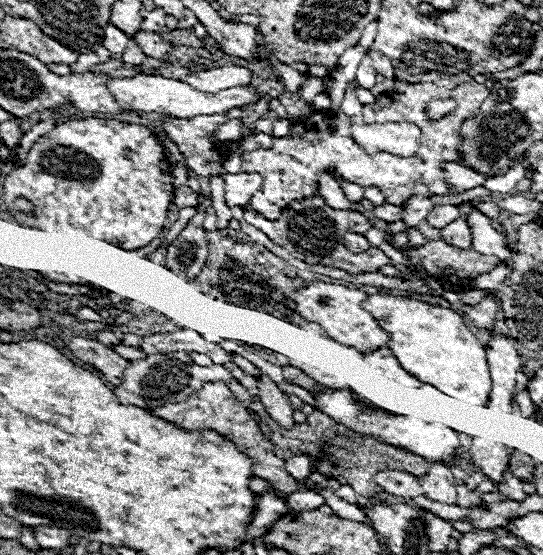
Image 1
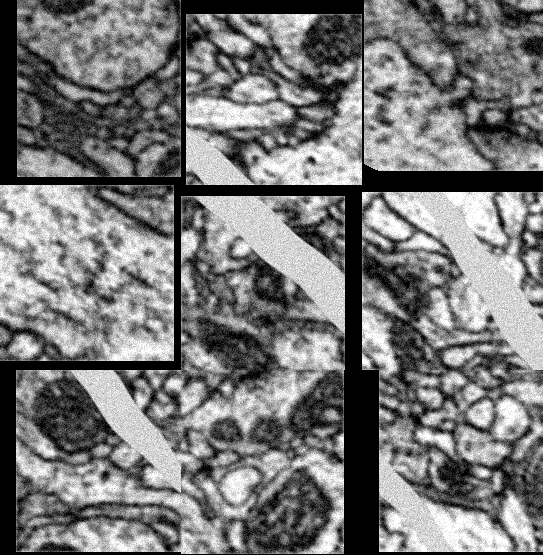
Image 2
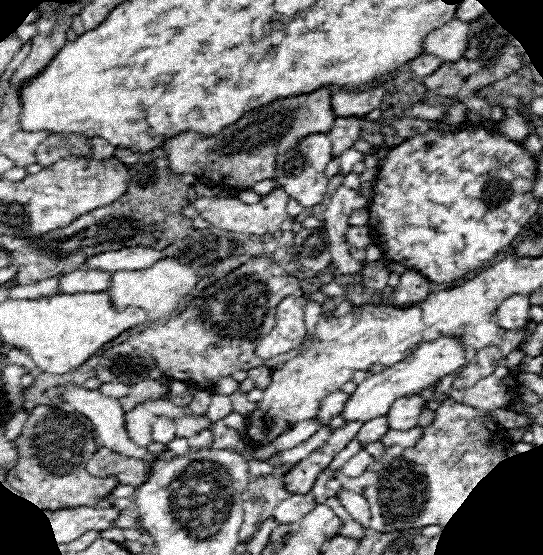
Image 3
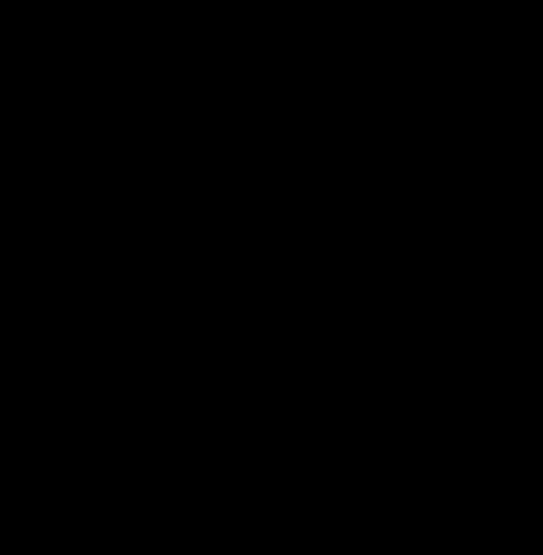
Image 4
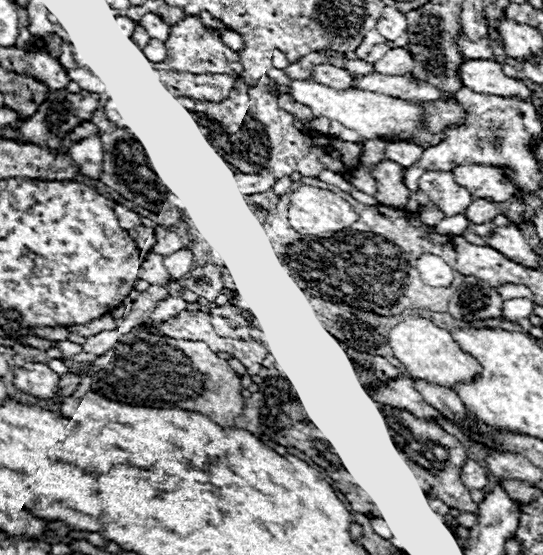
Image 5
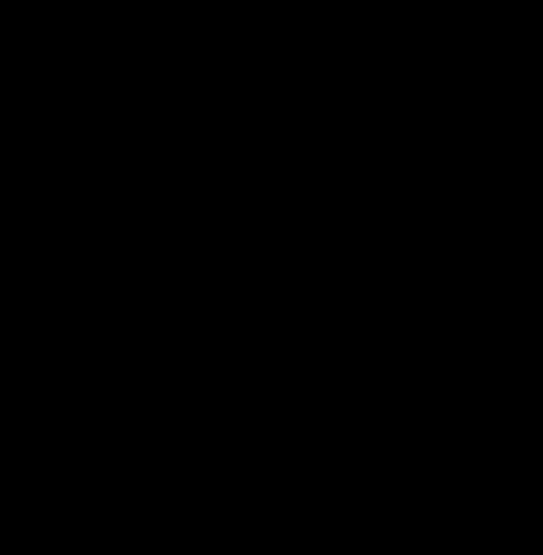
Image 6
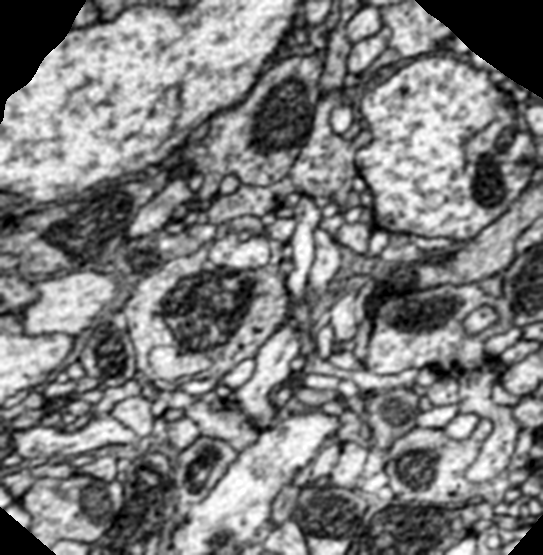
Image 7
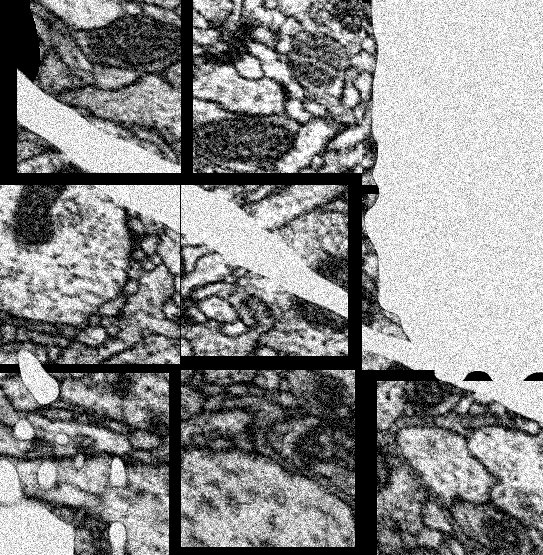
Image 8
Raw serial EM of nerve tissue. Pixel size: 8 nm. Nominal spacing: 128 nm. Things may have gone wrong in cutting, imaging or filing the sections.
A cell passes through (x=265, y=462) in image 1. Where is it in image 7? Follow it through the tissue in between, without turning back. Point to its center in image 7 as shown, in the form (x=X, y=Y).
(x=257, y=141)

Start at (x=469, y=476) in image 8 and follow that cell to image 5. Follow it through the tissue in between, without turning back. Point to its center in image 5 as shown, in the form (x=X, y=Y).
(x=428, y=352)

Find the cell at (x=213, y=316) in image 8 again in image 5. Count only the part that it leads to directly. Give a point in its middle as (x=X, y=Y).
(x=205, y=282)

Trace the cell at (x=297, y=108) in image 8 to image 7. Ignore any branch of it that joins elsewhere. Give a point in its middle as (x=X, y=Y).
(x=346, y=360)

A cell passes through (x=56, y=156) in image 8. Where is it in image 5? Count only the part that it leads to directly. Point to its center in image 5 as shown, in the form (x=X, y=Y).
(x=53, y=252)

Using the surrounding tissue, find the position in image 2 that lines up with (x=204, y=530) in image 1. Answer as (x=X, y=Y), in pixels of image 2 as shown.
(x=380, y=146)

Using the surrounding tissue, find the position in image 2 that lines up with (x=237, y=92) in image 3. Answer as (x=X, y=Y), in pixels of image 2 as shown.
(x=150, y=255)

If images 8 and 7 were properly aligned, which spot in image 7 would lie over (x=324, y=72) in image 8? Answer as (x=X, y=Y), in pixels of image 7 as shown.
(x=382, y=410)

